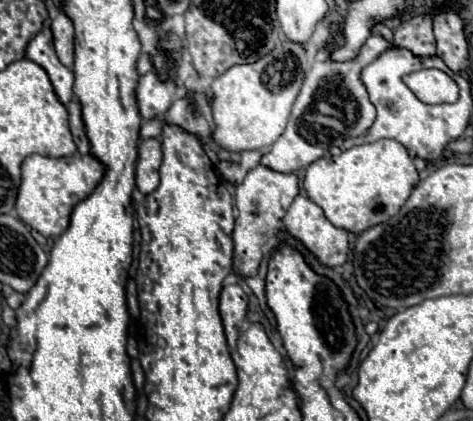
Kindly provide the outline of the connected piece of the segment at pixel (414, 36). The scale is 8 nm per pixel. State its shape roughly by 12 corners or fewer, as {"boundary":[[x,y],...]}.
{"boundary":[[430,16],[394,28],[394,46],[414,56],[436,56]]}

